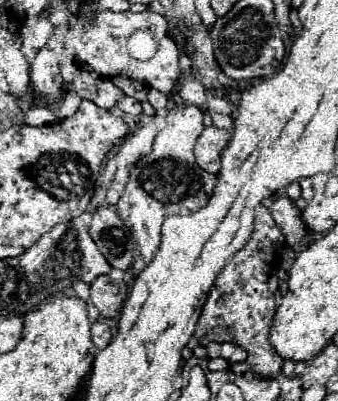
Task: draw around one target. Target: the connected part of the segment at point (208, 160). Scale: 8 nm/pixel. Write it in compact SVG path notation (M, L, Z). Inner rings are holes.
M209 126L203 130L201 138L195 144L195 158L205 172L215 174L219 170L219 150L225 146L227 138L229 138L227 128Z

